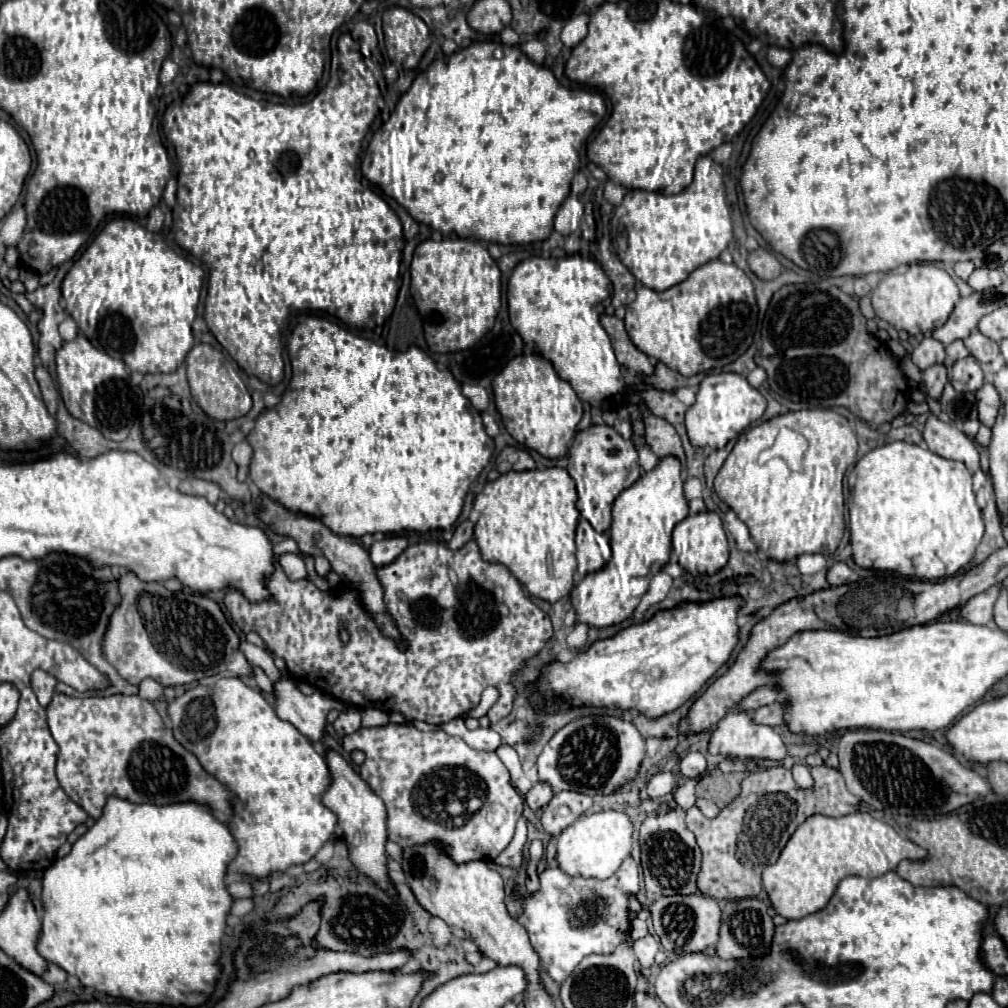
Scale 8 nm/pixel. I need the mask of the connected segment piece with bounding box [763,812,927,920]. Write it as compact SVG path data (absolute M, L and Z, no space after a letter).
M853 812L853 814L841 816L841 818L813 814L789 838L787 846L781 850L779 860L773 866L767 866L767 870L763 870L763 886L769 894L773 910L787 920L795 920L795 918L803 918L807 914L813 914L813 912L825 908L825 904L833 896L839 880L843 880L845 876L877 878L877 876L883 876L891 870L895 870L901 860L923 860L925 856L927 856L927 850L923 850L921 846L913 844L907 838L901 838L893 826L889 826L883 820L873 818L869 812Z

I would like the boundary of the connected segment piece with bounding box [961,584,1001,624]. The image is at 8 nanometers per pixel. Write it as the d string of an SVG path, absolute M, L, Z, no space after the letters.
M995 584L989 590L973 596L961 608L961 616L971 624L989 624L993 620L993 604L995 604L999 592L1001 592L1001 584Z

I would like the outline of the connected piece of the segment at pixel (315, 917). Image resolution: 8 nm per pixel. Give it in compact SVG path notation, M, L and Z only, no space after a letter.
M313 900L309 904L303 906L303 910L293 916L287 926L291 930L291 934L295 934L301 942L313 942L317 930L319 930L319 920L321 920L321 900Z

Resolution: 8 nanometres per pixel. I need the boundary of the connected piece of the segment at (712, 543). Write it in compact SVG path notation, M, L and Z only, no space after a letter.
M699 512L689 514L673 528L673 552L679 558L681 568L685 568L693 576L711 576L721 570L729 560L729 544L723 530L723 522L715 512Z

